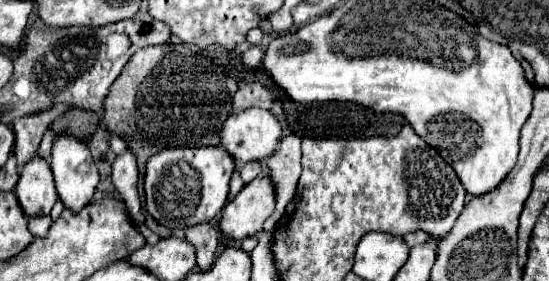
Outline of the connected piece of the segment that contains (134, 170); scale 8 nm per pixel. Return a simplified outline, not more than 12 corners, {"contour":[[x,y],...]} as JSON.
{"contour":[[130,151],[116,157],[112,183],[130,217],[142,225],[138,161]]}

